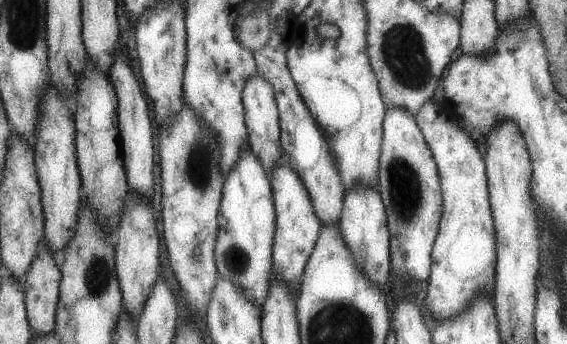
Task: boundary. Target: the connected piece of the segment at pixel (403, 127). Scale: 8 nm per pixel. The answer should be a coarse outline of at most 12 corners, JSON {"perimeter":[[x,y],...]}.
{"perimeter":[[386,108],[378,194],[398,278],[427,282],[442,216],[415,117]]}

